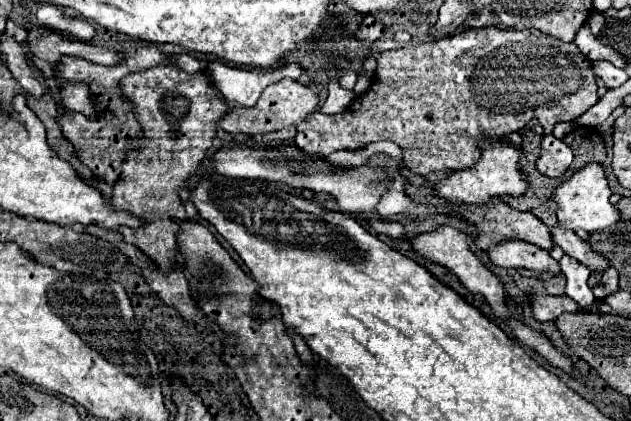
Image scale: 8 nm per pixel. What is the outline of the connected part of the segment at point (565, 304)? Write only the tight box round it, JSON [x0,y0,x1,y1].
[530,291,580,321]

